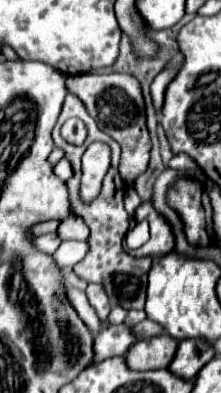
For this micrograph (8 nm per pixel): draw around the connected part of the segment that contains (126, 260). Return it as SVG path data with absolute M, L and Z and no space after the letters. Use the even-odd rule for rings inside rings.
M69 93L69 95L65 97L63 111L61 111L59 121L57 121L55 129L53 129L53 141L55 141L57 147L61 147L61 149L65 151L65 157L67 157L67 159L71 161L71 165L73 165L73 173L75 173L75 175L73 175L73 179L67 181L69 197L71 197L71 205L73 205L73 213L79 215L79 217L83 217L85 223L87 223L89 229L91 229L91 235L89 235L89 247L91 247L91 249L89 249L87 257L85 257L83 261L79 261L79 263L73 267L73 271L75 271L81 279L85 279L87 283L99 283L99 285L103 285L103 289L105 289L107 295L109 295L111 305L119 305L119 307L123 307L123 309L127 309L127 311L129 311L129 309L143 309L143 305L145 305L145 291L147 291L147 273L149 273L149 269L151 269L153 257L141 257L141 259L137 259L137 257L131 257L131 255L123 249L123 237L125 237L125 233L129 231L129 215L125 213L125 207L123 207L123 203L121 203L121 201L123 201L123 185L121 185L119 171L117 171L121 149L119 149L117 141L113 141L109 135L105 135L105 133L97 127L97 123L89 117L89 113L87 113L83 101L81 101L77 95L73 95L73 93ZM69 117L77 117L77 119L85 121L85 125L87 125L87 129L89 129L89 135L87 135L85 143L79 145L79 147L77 147L77 145L69 145L69 143L63 141L63 137L59 135L61 125L63 125L65 119L69 119ZM93 141L103 141L103 143L107 143L107 145L111 147L111 167L109 167L109 171L107 171L107 175L105 175L105 179L103 179L103 189L99 191L99 195L97 195L91 203L83 203L83 201L81 201L81 195L79 195L79 187L81 187L81 155L83 155L83 151L87 149L87 145L91 145Z

